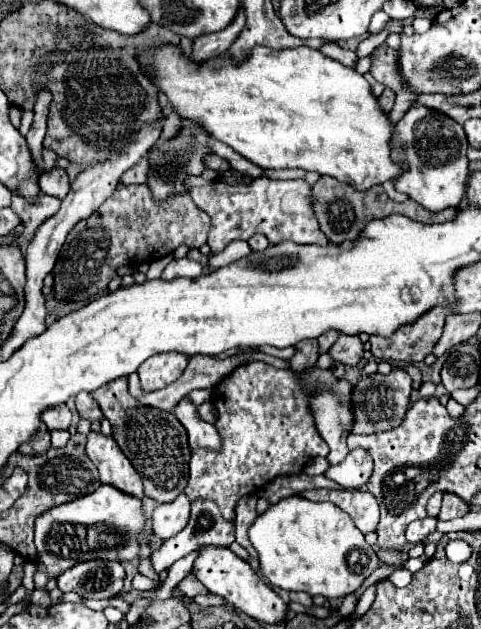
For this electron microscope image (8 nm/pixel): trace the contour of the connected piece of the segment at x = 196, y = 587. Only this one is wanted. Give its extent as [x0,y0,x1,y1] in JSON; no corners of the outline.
[179,574,209,599]

